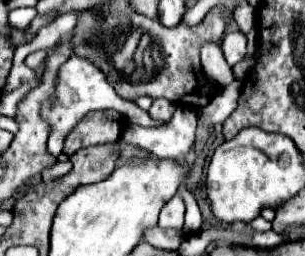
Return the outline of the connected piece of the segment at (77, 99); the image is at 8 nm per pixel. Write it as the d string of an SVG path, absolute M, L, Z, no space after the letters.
M73 55L59 71L59 81L57 81L57 99L53 105L45 105L43 107L43 117L49 121L51 125L51 135L49 135L49 143L47 143L47 151L53 155L53 157L59 157L61 155L61 149L63 149L63 139L65 135L69 133L69 129L73 129L77 125L77 121L89 113L89 111L97 111L97 109L115 109L115 111L121 111L127 119L131 119L131 123L137 123L141 127L153 127L157 125L147 111L141 111L135 103L129 103L129 101L123 101L115 89L109 85L105 73L95 65L91 63L89 59L83 59L83 57L77 57Z

